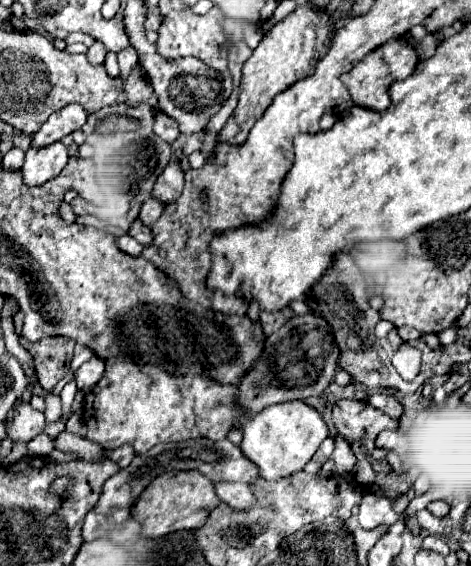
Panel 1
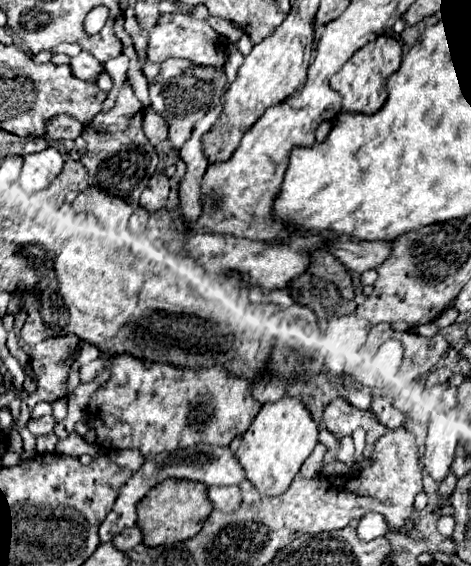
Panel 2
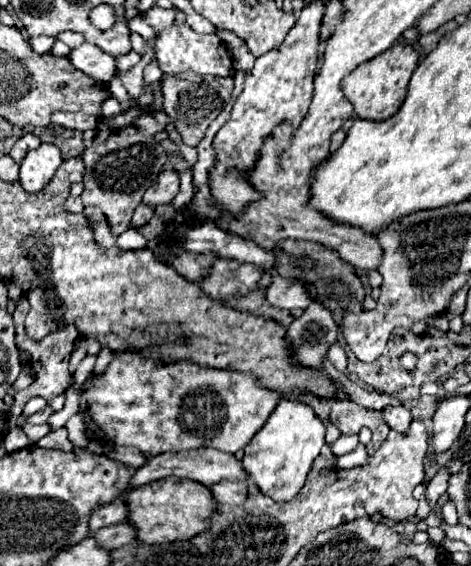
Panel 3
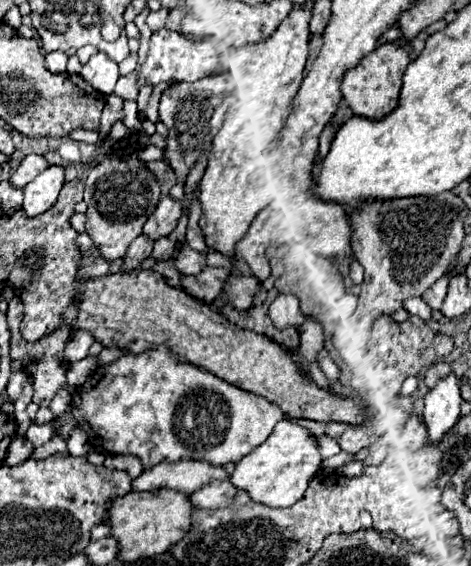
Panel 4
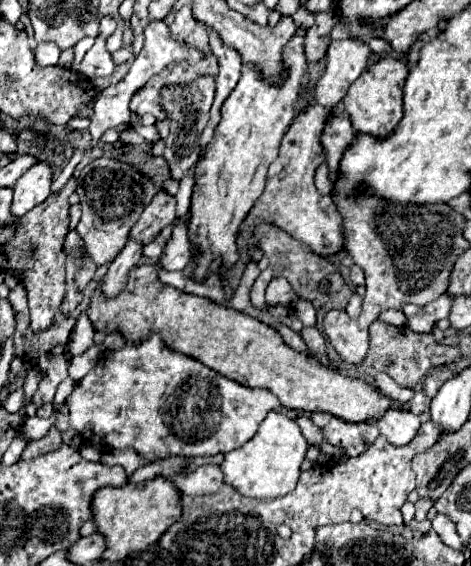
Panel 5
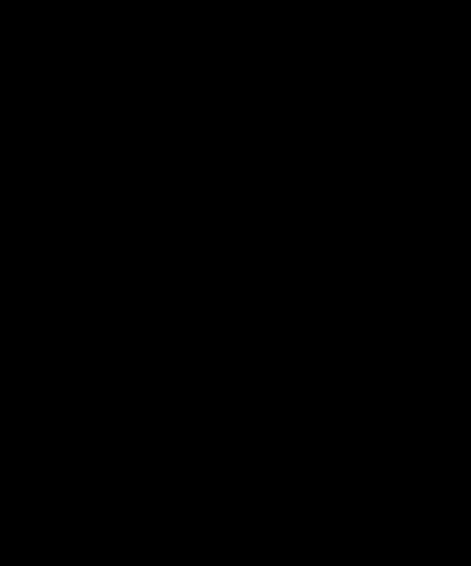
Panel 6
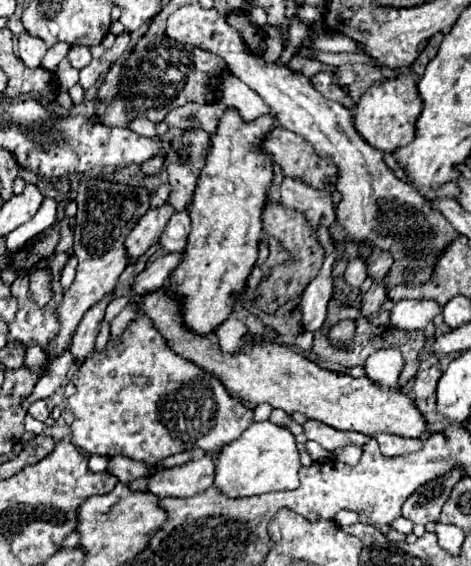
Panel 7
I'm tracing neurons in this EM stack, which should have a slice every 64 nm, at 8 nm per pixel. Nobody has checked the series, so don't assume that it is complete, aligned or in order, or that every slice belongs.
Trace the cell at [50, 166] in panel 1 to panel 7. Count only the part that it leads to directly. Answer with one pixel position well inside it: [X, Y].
[20, 210]

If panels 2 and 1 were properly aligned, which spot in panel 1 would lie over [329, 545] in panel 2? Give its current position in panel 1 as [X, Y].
[335, 536]

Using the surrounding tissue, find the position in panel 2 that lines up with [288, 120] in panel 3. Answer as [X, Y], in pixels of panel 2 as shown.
[275, 116]

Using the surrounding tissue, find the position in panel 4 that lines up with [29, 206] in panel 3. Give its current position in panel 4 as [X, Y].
[30, 221]

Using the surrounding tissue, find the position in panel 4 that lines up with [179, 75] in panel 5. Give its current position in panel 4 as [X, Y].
[180, 84]

